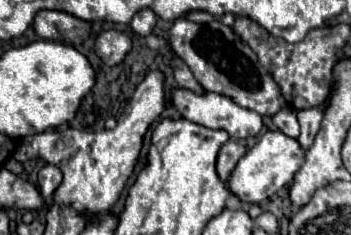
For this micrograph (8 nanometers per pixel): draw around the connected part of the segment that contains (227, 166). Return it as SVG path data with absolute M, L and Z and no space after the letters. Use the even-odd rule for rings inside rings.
M232 139L220 149L216 169L218 169L218 175L220 175L222 181L228 181L228 175L232 173L232 167L236 167L236 163L242 159L244 153L246 153L246 147L232 141Z

